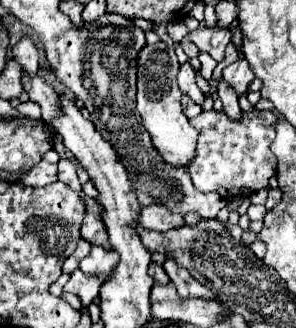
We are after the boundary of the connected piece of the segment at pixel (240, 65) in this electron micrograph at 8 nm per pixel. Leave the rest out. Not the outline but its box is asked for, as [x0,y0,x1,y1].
[223,58,255,94]

